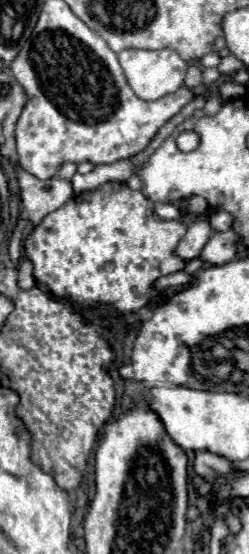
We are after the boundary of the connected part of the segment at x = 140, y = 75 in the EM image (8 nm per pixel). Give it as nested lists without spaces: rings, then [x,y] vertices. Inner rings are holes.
[[[128,48],[118,54],[120,66],[124,70],[124,76],[130,84],[130,88],[140,96],[142,100],[158,100],[166,94],[176,92],[184,84],[184,76],[188,70],[188,64],[178,56],[178,52],[164,48],[164,50],[138,50]]]

